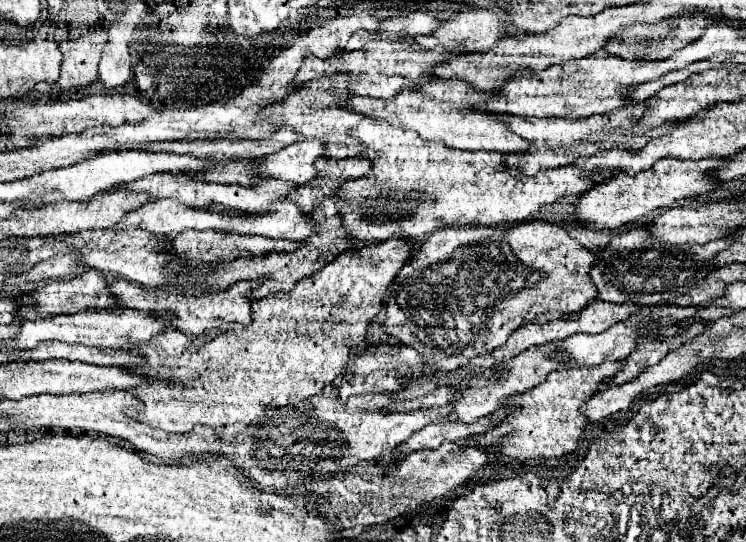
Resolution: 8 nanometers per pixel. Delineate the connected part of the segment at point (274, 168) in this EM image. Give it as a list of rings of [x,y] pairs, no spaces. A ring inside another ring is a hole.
[[[300,139],[284,151],[266,155],[260,161],[260,175],[292,183],[310,183],[318,171],[314,167],[318,157],[324,157],[326,145],[318,139]]]

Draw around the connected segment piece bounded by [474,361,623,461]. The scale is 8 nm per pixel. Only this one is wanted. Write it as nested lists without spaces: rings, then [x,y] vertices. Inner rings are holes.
[[[623,361],[604,362],[598,367],[580,367],[580,369],[566,369],[566,371],[554,371],[548,375],[544,383],[534,387],[532,391],[526,391],[524,395],[510,397],[506,405],[516,407],[514,415],[508,415],[508,419],[498,425],[496,429],[478,435],[474,445],[478,447],[490,447],[500,445],[500,453],[516,459],[516,461],[528,461],[538,457],[562,457],[568,451],[576,449],[576,443],[584,431],[584,425],[588,423],[586,417],[578,411],[588,397],[592,397],[606,377],[614,376],[623,366]],[[508,431],[514,433],[508,441],[498,441],[500,435],[506,435]]]

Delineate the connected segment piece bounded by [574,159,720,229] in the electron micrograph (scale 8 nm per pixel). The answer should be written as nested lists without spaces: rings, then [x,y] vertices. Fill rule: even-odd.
[[[660,159],[656,161],[648,171],[636,173],[634,177],[630,175],[618,175],[614,179],[610,179],[608,183],[598,185],[598,189],[584,193],[578,203],[574,205],[574,215],[576,215],[576,225],[578,227],[588,227],[588,229],[618,229],[622,225],[630,225],[632,221],[644,217],[646,213],[650,213],[652,209],[658,207],[670,207],[674,201],[678,199],[688,199],[694,195],[702,195],[706,191],[712,191],[718,187],[718,183],[704,179],[704,171],[714,169],[720,161],[718,159],[704,159],[704,161],[676,161],[676,159]]]

